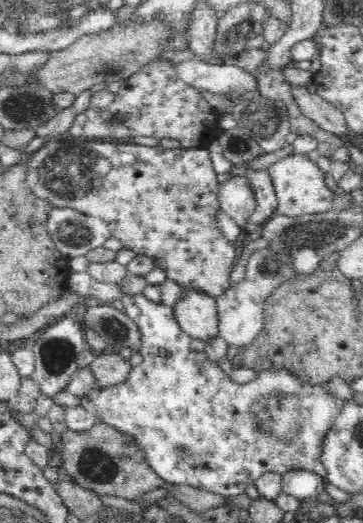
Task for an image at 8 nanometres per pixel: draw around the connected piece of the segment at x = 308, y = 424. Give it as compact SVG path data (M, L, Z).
M88 271L71 272L66 279L66 287L80 295L91 295L109 303L121 301L126 306L126 315L137 323L142 334L140 352L143 362L132 368L127 381L116 387L110 390L93 388L83 396L80 405L93 413L97 421L130 435L144 453L148 467L159 479L172 484L191 485L223 497L245 493L248 485L267 472L283 475L289 471L306 470L326 479L320 463L320 445L347 402L343 398L325 393L321 385L303 383L287 370L261 371L253 381L238 384L222 372L217 362L209 361L204 353L191 350L192 339L181 332L174 306L155 303L143 294L122 295L118 284L97 281Z

